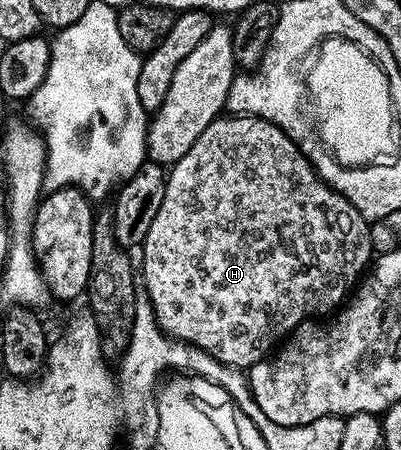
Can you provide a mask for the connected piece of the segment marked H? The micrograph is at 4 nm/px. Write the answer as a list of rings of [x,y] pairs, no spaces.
[[[231,113],[228,116],[228,119],[214,119],[205,133],[193,141],[193,149],[189,149],[189,153],[185,153],[185,157],[181,157],[166,172],[167,184],[165,197],[161,197],[161,209],[157,209],[157,217],[153,217],[153,225],[149,225],[149,233],[145,233],[141,244],[141,287],[147,290],[145,298],[155,313],[156,323],[168,336],[199,346],[226,366],[250,369],[257,361],[265,358],[280,340],[290,335],[298,323],[323,317],[319,315],[330,316],[348,298],[349,292],[368,270],[373,259],[371,223],[361,217],[356,207],[349,205],[344,195],[337,193],[315,172],[315,166],[305,158],[301,149],[297,149],[297,145],[293,145],[293,141],[289,141],[289,137],[285,137],[277,125],[261,121],[257,115]]]

